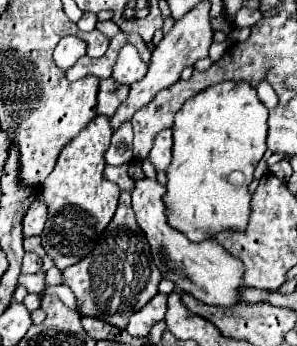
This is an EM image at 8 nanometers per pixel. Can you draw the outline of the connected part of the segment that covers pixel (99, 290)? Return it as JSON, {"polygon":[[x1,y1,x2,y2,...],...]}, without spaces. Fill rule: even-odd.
{"polygon":[[129,163,117,167,107,165,103,175,121,187,117,211,111,223,105,227,103,237,99,239,101,247,95,247,91,255,83,257,77,265,67,267,63,271,63,283,69,285,75,293,81,315,93,315,115,327,125,329,129,317,141,307,145,307,147,301,157,293,161,275,159,267,151,263,149,243,139,231,139,225,135,223,135,213,131,207,131,191,135,189,135,181,129,177]]}

